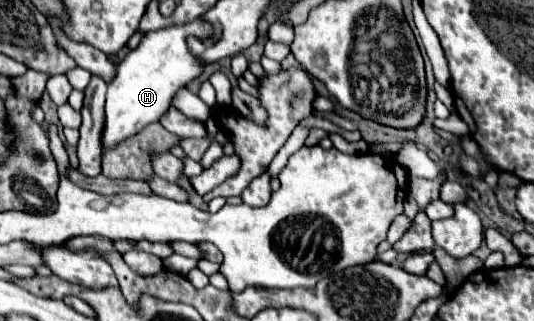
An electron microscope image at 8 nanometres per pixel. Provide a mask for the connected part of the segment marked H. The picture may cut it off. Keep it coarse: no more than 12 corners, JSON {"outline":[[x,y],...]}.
{"outline":[[196,18],[152,30],[108,84],[102,154],[168,110],[202,74]]}

